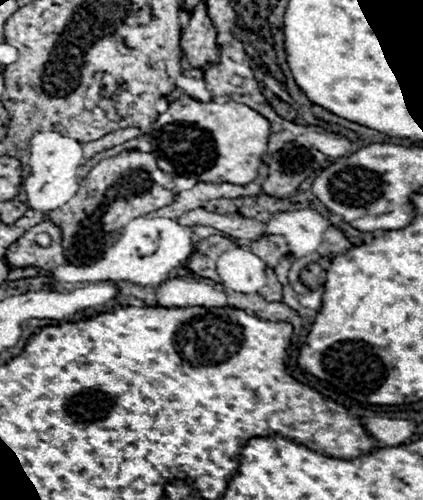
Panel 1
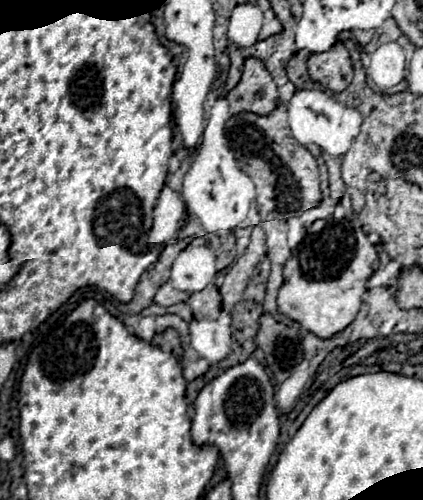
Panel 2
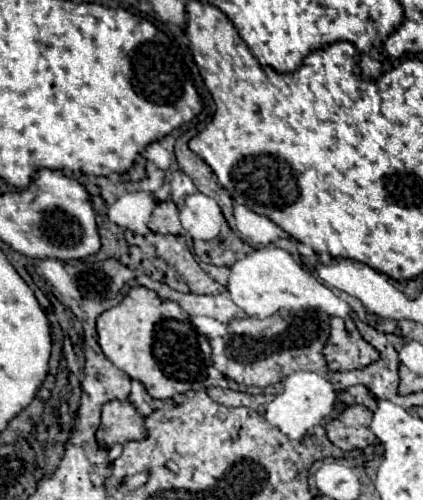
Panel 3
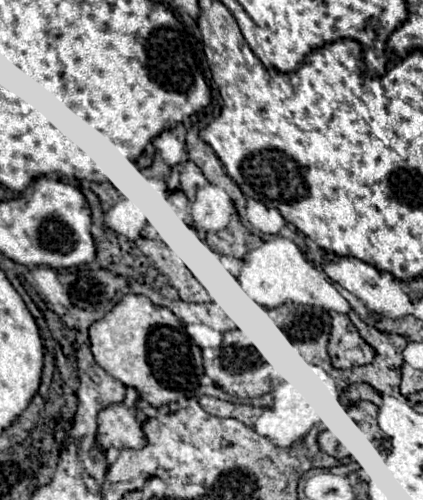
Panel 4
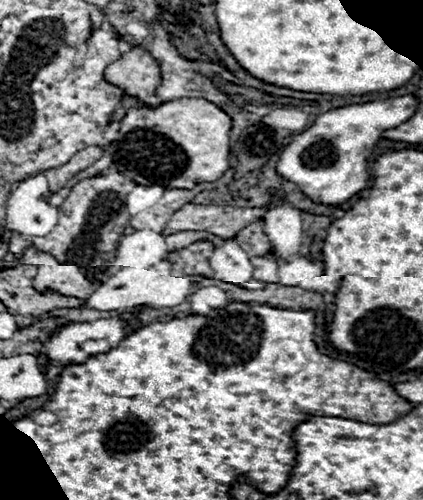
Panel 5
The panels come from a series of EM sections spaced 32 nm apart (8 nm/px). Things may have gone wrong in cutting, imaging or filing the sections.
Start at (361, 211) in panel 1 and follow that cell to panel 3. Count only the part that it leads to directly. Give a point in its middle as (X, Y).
(55, 218)

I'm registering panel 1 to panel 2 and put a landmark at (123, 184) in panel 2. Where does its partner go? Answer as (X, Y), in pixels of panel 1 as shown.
(168, 344)

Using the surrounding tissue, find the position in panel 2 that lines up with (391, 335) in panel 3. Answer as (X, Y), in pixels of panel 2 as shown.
(231, 56)

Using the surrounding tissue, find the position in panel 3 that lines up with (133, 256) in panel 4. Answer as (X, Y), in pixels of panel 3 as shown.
(141, 249)

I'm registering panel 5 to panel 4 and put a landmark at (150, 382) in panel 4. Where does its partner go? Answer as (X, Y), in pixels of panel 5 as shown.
(150, 123)

